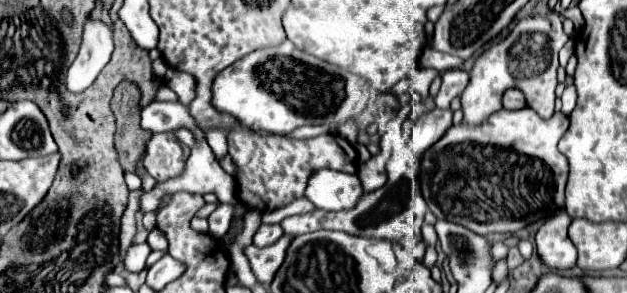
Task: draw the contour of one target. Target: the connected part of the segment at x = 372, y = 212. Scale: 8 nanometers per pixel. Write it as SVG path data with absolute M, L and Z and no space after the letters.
M405 153L395 155L387 163L387 173L389 179L387 183L371 193L365 193L357 207L349 211L321 211L315 209L305 215L297 217L287 217L281 227L287 235L301 235L301 233L311 233L319 229L335 229L335 231L345 231L349 235L359 235L359 237L373 237L373 239L387 239L387 241L401 241L401 239L415 239L421 241L421 227L423 227L423 215L427 211L427 205L423 197L419 195L417 187L417 171L419 171L419 161L405 159Z

